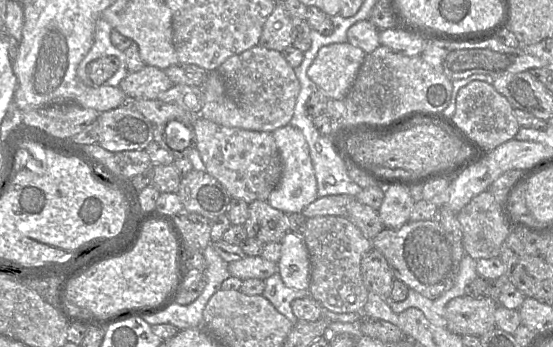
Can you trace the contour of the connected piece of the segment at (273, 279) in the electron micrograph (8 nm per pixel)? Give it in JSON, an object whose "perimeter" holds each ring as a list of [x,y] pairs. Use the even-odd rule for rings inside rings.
{"perimeter":[[[277,272],[265,280],[265,290],[262,295],[272,303],[277,311],[295,325],[299,320],[292,311],[292,302],[295,299],[309,296],[310,292],[309,290],[297,290],[287,287],[279,272]]]}

